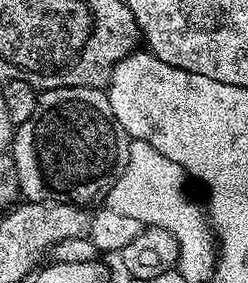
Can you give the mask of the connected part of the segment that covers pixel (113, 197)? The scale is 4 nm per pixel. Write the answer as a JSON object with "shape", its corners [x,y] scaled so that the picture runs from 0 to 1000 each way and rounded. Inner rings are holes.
{"shape":[[[532,495],[516,516],[508,601],[460,643],[427,686],[427,728],[472,756],[548,770],[601,806],[685,813],[718,841],[718,883],[742,876],[742,919],[823,919],[839,876],[879,876],[863,823],[839,788],[827,739],[806,735],[758,696],[742,668],[750,615],[685,558],[637,544],[621,516],[569,495]]]}

